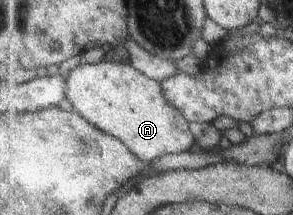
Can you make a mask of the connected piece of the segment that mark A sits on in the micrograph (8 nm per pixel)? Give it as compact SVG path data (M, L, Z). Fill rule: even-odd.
M103 60L97 63L80 64L72 69L67 78L67 100L74 111L80 113L87 121L127 144L127 147L140 160L152 164L167 154L183 153L198 142L190 132L190 121L184 113L167 99L161 83L148 78L134 66L120 62Z

